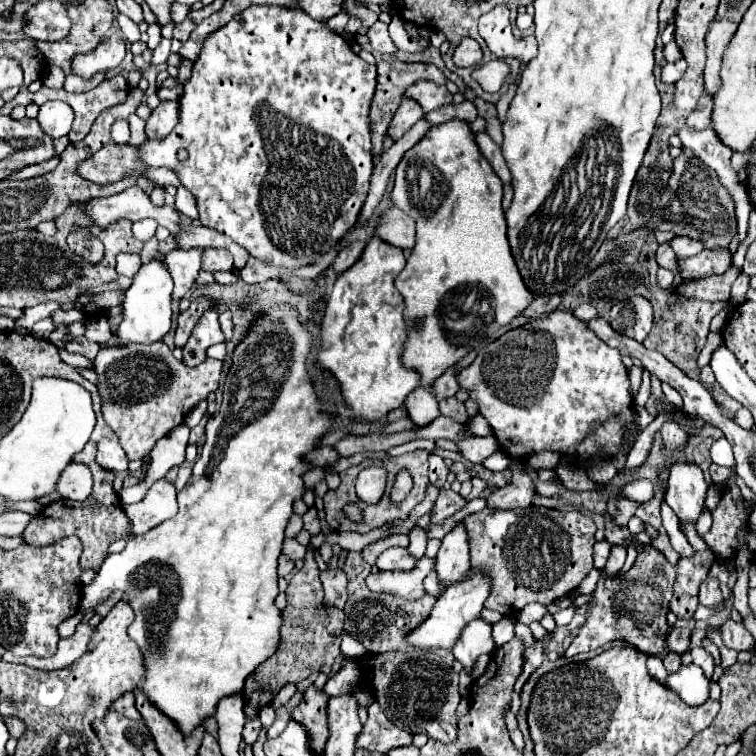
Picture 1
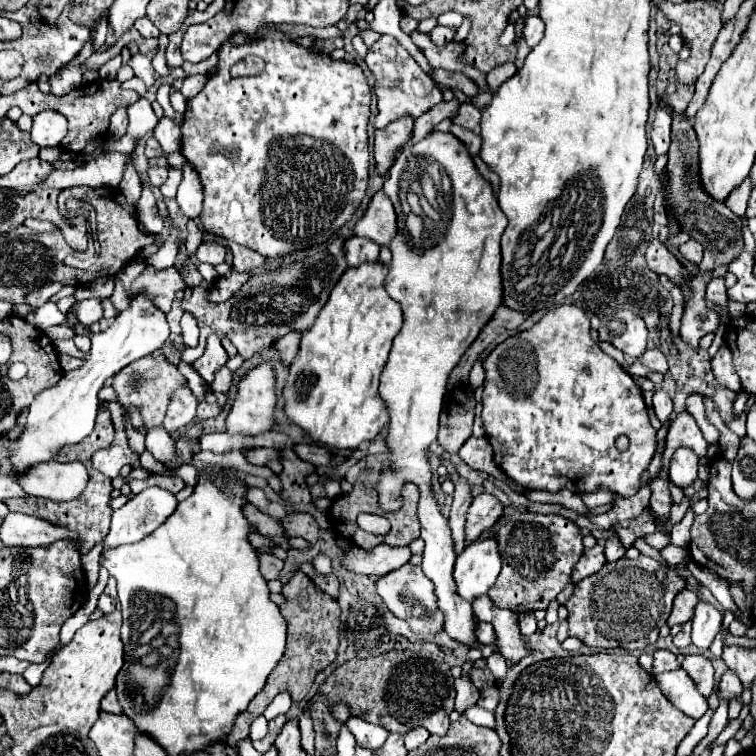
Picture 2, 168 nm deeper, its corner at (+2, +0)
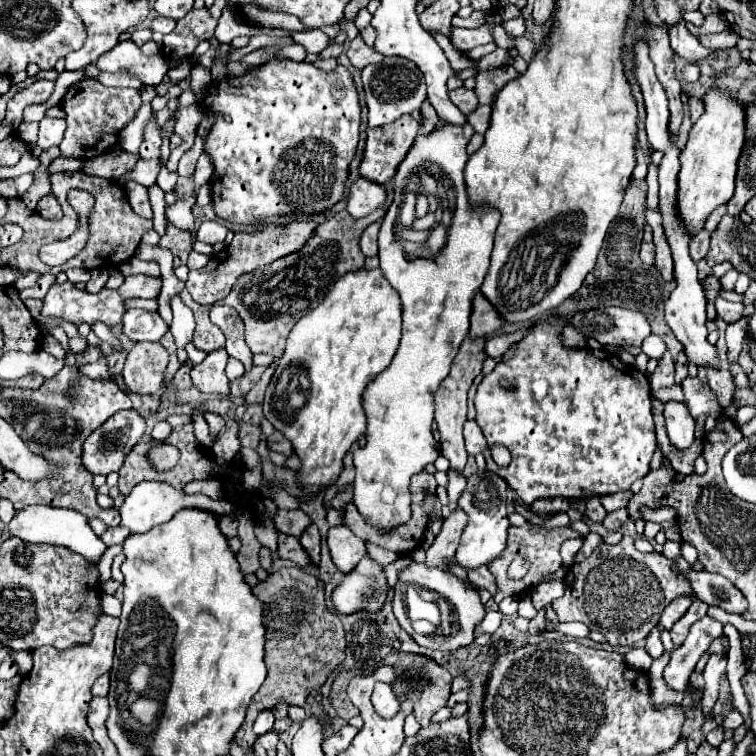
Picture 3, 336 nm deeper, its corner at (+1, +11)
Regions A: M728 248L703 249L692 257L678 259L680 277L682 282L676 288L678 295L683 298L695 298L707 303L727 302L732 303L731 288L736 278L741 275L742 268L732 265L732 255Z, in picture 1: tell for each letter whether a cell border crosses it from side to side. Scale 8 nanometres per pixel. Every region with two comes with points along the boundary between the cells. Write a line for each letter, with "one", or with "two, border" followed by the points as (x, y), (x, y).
A: two, border (731, 264), (720, 274), (710, 274), (682, 282)

